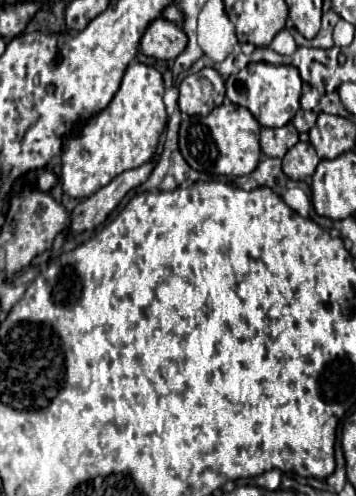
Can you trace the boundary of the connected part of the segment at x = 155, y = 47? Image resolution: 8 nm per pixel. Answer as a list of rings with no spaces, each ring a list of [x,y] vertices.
[[[155,18],[145,34],[141,36],[139,50],[145,56],[161,58],[161,60],[175,60],[187,46],[187,36],[177,24],[171,24],[163,18]]]

